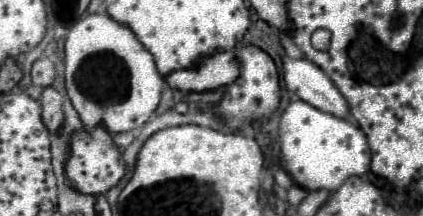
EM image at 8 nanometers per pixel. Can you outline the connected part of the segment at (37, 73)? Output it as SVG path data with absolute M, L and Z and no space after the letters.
M41 58L33 64L33 70L31 70L33 84L45 88L45 86L53 84L53 76L55 76L55 70L53 70L53 62L49 58Z

